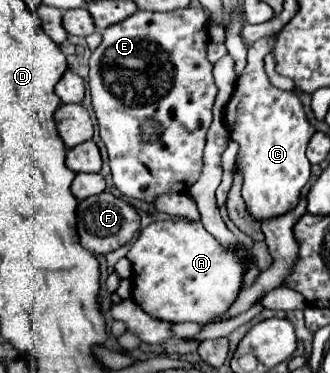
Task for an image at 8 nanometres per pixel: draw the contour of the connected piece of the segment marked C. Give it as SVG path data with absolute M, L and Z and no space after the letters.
M276 33L248 47L248 63L236 81L236 89L224 109L224 123L230 137L238 143L236 167L242 173L242 197L254 219L264 221L288 213L296 207L302 187L310 179L310 161L306 159L308 139L314 127L306 119L302 101L294 91L282 91L270 85L264 71L264 55L272 51Z

